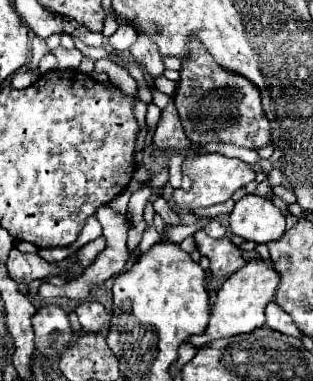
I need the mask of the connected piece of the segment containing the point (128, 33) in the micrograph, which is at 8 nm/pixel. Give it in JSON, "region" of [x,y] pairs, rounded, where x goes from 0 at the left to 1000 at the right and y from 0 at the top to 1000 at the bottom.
{"region":[[[380,71],[355,97],[348,97],[348,118],[361,134],[374,139],[406,139],[412,123],[431,113],[438,102],[438,81],[425,71]]]}

